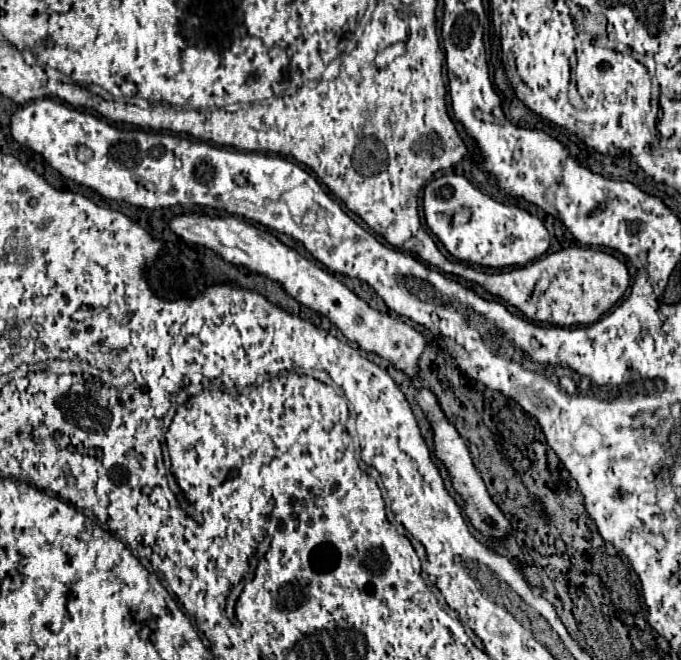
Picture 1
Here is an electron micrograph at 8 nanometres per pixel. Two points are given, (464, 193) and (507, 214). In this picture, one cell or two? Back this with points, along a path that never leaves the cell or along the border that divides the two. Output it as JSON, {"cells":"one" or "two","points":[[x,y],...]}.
{"cells":"one","points":[[486,206]]}

